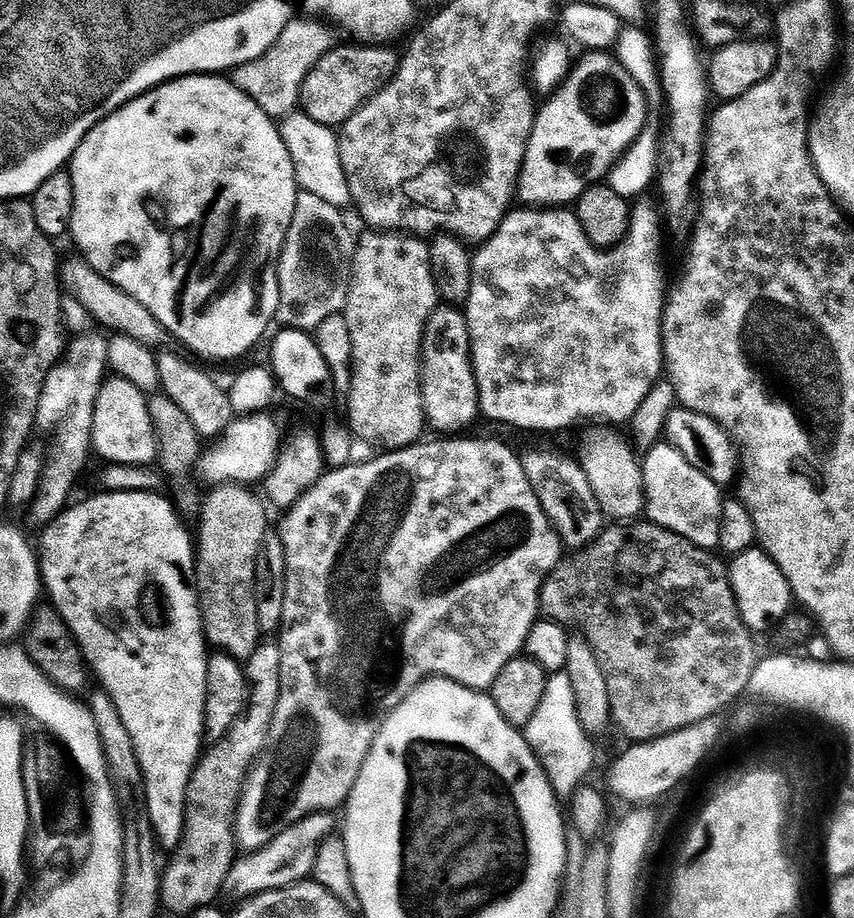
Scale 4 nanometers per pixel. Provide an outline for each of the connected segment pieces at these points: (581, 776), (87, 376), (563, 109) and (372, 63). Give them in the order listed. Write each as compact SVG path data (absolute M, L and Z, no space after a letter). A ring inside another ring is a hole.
M565 671L553 673L549 677L538 709L525 725L524 733L552 787L558 792L563 792L564 789L567 792L574 790L587 779L586 772L591 770L596 752L591 742L593 739L578 718L573 687Z
M87 330L75 335L72 338L74 340L69 341L63 359L51 368L50 374L44 379L43 394L36 411L36 428L39 433L55 434L57 438L52 450L57 458L54 476L45 478L44 492L35 498L30 508L31 520L42 528L51 524L67 507L76 478L84 462L92 454L95 404L110 368L109 339L102 335L104 334L98 330Z
M603 51L584 55L573 63L563 84L535 113L518 181L518 196L525 205L532 200L540 200L544 206L575 205L591 185L607 177L645 131L645 89L632 78L625 79L623 84L619 80L622 69L611 55Z
M333 46L323 58L306 74L306 82L302 82L300 91L299 111L309 116L314 122L322 126L339 129L347 122L371 96L375 96L380 89L388 85L400 69L401 53L395 52L392 46L360 46L364 48L340 48Z

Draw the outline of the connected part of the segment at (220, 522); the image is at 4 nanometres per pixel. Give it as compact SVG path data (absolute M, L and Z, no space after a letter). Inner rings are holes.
M216 484L213 489L199 505L200 536L198 532L194 544L200 618L204 621L207 643L211 647L213 644L216 652L247 662L262 642L256 601L256 560L262 555L268 532L269 509L259 495L252 493L255 491L251 487Z

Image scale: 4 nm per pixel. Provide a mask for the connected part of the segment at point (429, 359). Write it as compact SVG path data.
M438 306L430 314L424 327L424 344L420 347L420 393L424 395L424 415L427 423L437 428L440 434L460 434L476 419L481 419L480 395L476 375L472 372L472 347L468 333L468 319L456 306Z

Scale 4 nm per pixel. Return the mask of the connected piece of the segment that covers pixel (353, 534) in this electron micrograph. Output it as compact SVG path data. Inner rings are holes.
M436 438L440 440L428 440L411 444L409 448L398 448L395 450L385 451L384 456L380 456L377 460L368 460L365 464L357 464L351 462L340 468L332 468L325 471L324 475L316 485L310 490L306 490L306 494L302 494L302 498L298 498L298 502L294 502L292 508L287 509L283 513L284 521L280 524L280 531L278 537L283 548L283 556L286 560L285 568L285 602L283 603L281 624L278 629L278 643L280 646L280 653L282 654L282 682L280 683L280 693L278 694L278 704L272 715L270 728L268 730L268 737L264 742L264 749L260 752L260 757L253 764L252 769L249 770L246 778L262 778L270 788L272 788L272 804L276 804L276 808L280 808L280 824L276 828L266 828L266 834L258 834L260 828L252 828L256 826L258 818L246 818L248 816L248 808L250 808L250 794L241 791L240 803L236 805L236 818L234 821L235 843L239 845L245 853L257 852L259 848L265 848L268 843L274 838L278 838L280 832L285 832L290 826L294 826L302 818L313 816L316 812L323 812L325 814L331 813L331 808L339 809L341 806L347 805L348 796L354 790L354 782L358 782L358 774L362 774L362 766L366 762L366 758L370 754L370 750L374 746L374 738L379 734L380 728L384 725L384 719L391 714L391 712L404 701L404 688L398 688L399 674L404 670L405 659L397 645L394 643L388 644L388 640L394 642L401 639L401 629L404 627L404 620L408 619L408 612L412 616L424 616L424 647L422 648L422 672L421 677L424 678L443 678L446 680L453 680L456 684L461 684L467 688L474 688L477 690L491 689L493 682L498 678L498 674L502 674L502 666L506 666L506 662L510 662L516 656L524 652L524 643L530 634L530 630L535 626L538 617L541 615L540 610L540 587L544 585L544 579L555 570L556 565L561 563L562 545L560 537L556 535L552 529L552 523L548 520L548 515L542 510L542 506L538 502L538 498L534 494L534 486L530 482L530 478L524 469L523 459L518 455L514 449L508 445L503 444L500 440L460 440L464 438ZM380 524L388 524L388 536L380 536ZM432 624L440 624L440 628L436 628L436 632L432 632ZM452 624L457 624L459 629L453 630Z

